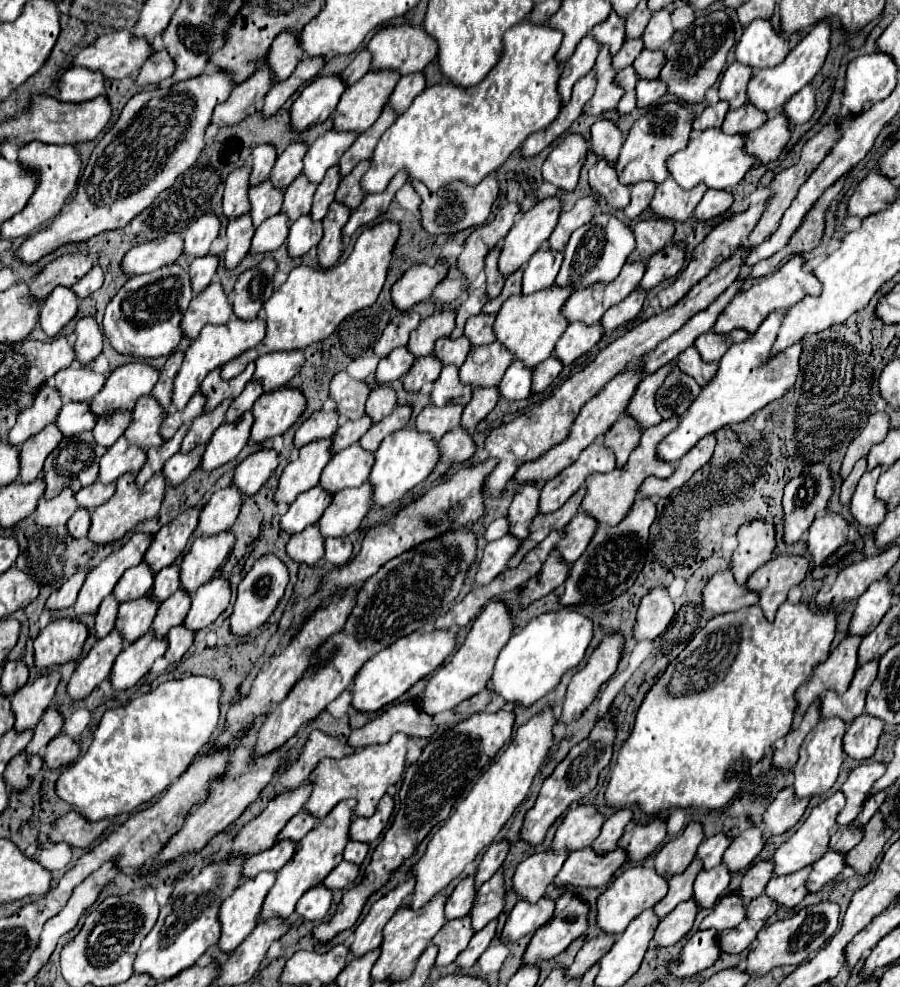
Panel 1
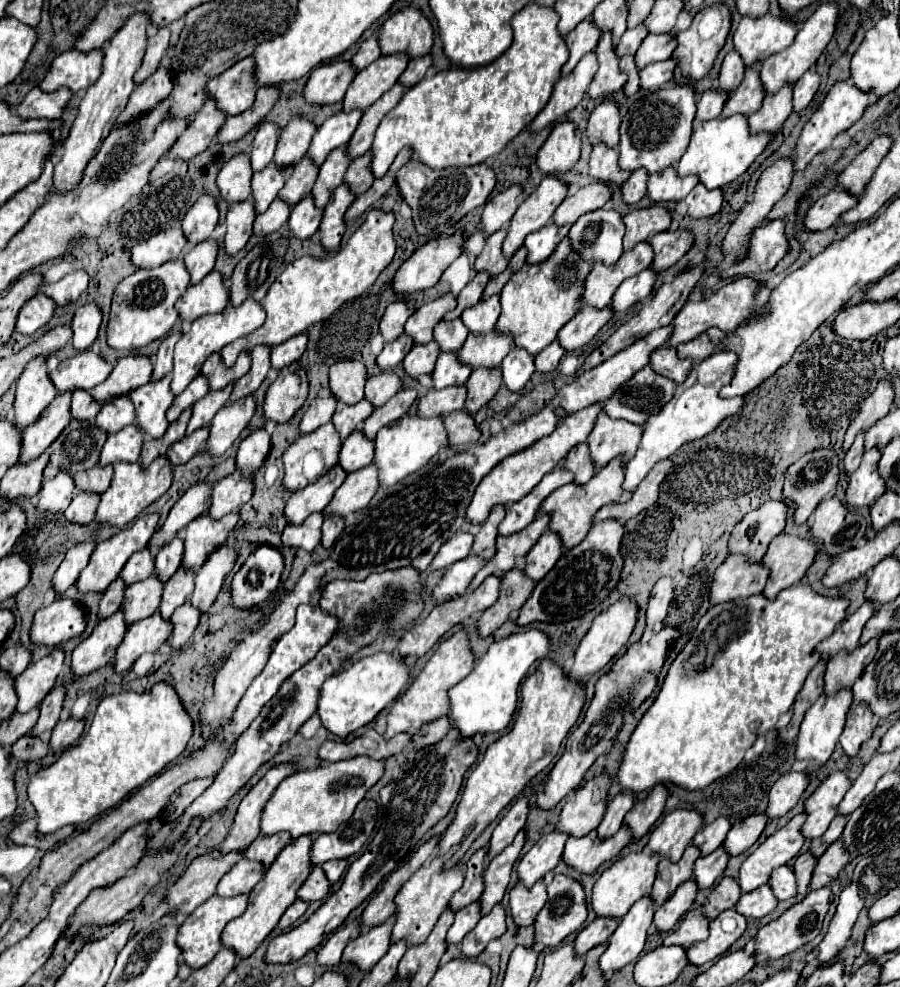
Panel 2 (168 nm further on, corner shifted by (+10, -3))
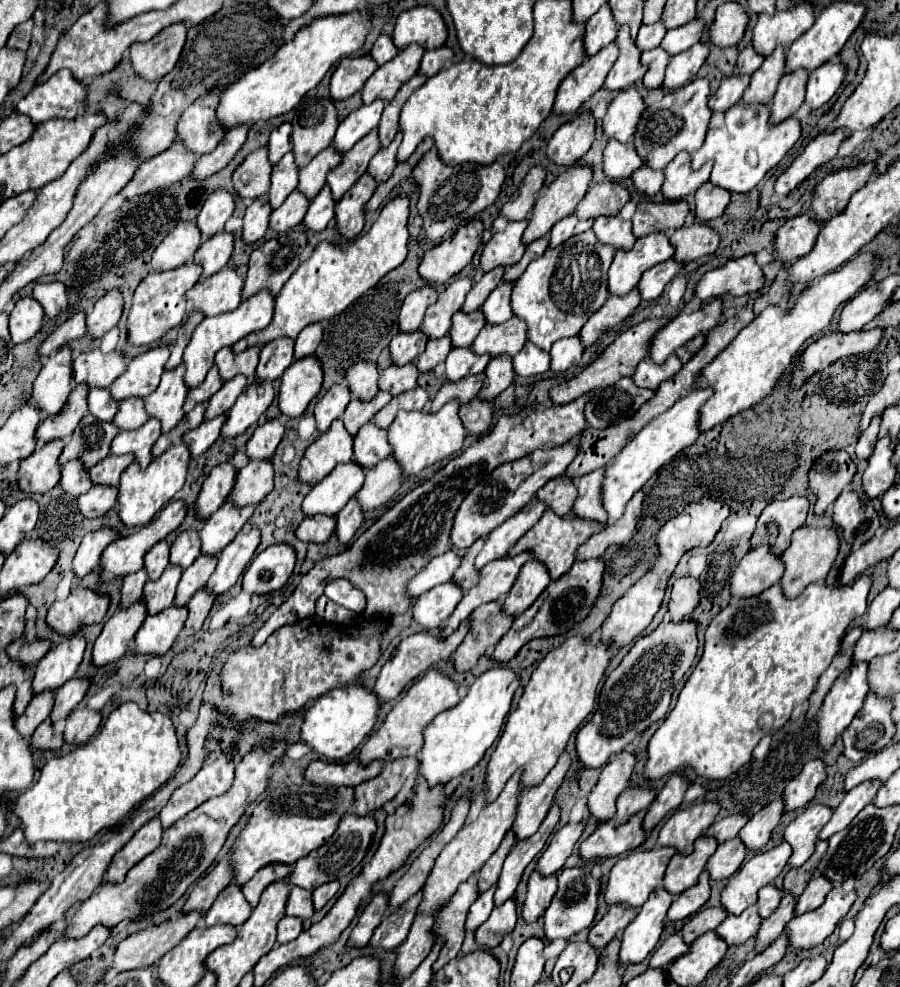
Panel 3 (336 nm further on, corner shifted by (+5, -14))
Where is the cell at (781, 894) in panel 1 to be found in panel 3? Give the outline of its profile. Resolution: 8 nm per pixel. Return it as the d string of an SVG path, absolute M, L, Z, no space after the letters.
M751 905L741 915L729 915L715 929L715 933L721 935L727 941L727 945L741 945L741 943L745 943L749 937L753 937L759 931L761 921L763 919L759 917L759 909L755 905Z

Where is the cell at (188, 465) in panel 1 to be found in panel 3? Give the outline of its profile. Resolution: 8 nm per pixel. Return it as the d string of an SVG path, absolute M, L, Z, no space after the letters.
M219 415L211 421L201 423L197 429L187 431L187 435L183 435L183 443L187 443L191 459L197 459L199 455L203 455L217 441L223 421L225 421L225 415Z

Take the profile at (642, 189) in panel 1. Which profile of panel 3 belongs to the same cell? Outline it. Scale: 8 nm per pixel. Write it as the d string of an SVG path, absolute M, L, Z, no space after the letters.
M639 167L633 175L631 175L633 187L637 193L645 195L645 197L653 197L655 193L659 193L661 183L663 183L663 171L653 171L649 167Z

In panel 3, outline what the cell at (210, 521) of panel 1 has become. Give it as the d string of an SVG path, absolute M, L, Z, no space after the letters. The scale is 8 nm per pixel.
M249 461L235 479L235 485L227 497L235 507L247 507L261 503L273 489L273 465L271 461Z

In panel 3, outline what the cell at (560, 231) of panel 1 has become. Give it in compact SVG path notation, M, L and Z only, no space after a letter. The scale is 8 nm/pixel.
M615 181L593 185L583 201L577 205L575 215L581 219L597 219L599 215L617 215L629 201L629 191Z

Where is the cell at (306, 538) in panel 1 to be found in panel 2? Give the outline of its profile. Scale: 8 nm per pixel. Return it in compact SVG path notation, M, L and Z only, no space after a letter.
M316 512L308 516L302 524L288 524L282 532L282 544L298 546L312 552L320 544L320 538L322 538L322 530L320 530L322 520L324 520L324 514Z

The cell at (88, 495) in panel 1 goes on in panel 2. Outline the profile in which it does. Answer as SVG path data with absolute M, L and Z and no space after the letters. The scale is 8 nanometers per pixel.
M112 464L108 466L94 466L90 470L82 470L74 476L76 480L76 490L86 490L86 492L106 492L112 480Z

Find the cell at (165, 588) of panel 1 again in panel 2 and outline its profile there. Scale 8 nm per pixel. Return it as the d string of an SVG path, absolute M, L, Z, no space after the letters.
M174 538L168 544L164 544L156 556L156 576L162 582L170 580L172 572L176 572L182 564L182 556L184 556L184 540L182 538Z

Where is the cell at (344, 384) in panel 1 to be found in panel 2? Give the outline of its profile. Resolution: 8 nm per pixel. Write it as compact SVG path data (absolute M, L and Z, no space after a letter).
M358 360L338 362L330 368L330 392L344 404L356 404L364 398L366 366Z

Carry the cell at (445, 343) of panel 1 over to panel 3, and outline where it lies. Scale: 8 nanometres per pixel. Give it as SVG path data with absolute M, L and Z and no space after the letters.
M457 311L453 315L453 323L449 329L449 337L453 347L471 347L471 343L475 341L475 337L479 335L479 331L485 327L485 319L481 311L475 311L471 315L465 315L461 311Z

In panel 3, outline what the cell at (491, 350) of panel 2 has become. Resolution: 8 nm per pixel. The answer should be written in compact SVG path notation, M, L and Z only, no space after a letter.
M511 317L501 325L485 325L471 349L475 355L517 355L527 341L527 325L519 317Z

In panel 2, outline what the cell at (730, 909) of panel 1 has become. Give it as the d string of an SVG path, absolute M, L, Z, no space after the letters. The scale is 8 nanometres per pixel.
M700 908L688 910L682 916L680 924L662 940L662 944L690 948L694 942L700 942L706 938L706 924L708 924L708 920L702 916Z

